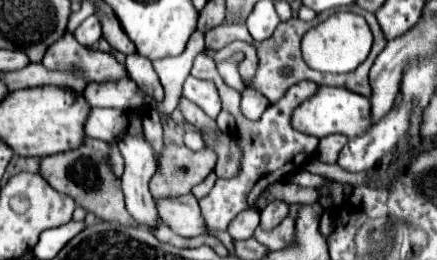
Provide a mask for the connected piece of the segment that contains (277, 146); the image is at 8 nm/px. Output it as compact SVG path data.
M206 50L198 52L198 56L194 58L190 74L196 76L196 78L202 78L202 80L212 80L216 84L216 88L218 88L218 94L220 94L220 100L222 100L222 110L230 112L234 116L234 120L236 120L234 138L236 138L236 144L242 150L240 172L236 176L232 176L232 178L218 178L216 184L214 184L214 188L210 190L210 194L200 200L200 208L202 208L202 216L204 216L206 226L210 230L226 232L228 224L240 212L256 208L258 198L262 196L262 192L268 186L286 180L292 172L296 172L302 166L306 166L306 162L314 156L320 140L316 136L298 132L292 126L292 112L302 102L306 102L308 98L312 98L318 92L318 84L314 84L314 82L298 82L294 88L290 88L290 92L286 92L286 96L278 104L268 106L258 122L250 122L250 120L246 120L240 114L240 108L238 108L238 104L240 104L240 92L234 90L234 88L230 88L230 86L226 86L222 82L222 78L216 72L214 60L206 54Z

